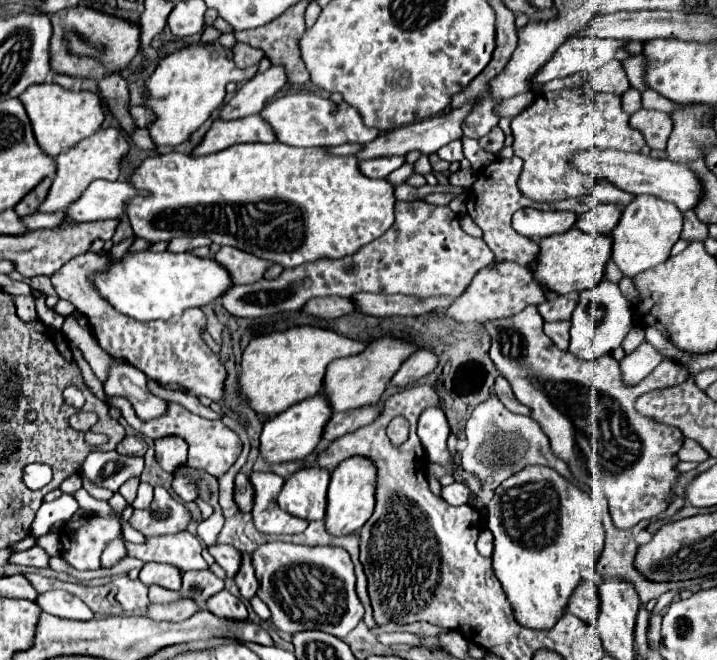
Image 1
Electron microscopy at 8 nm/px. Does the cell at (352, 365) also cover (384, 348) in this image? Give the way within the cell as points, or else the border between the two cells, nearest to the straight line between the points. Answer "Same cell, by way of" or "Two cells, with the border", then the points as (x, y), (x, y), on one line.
Same cell, by way of (367, 355)

